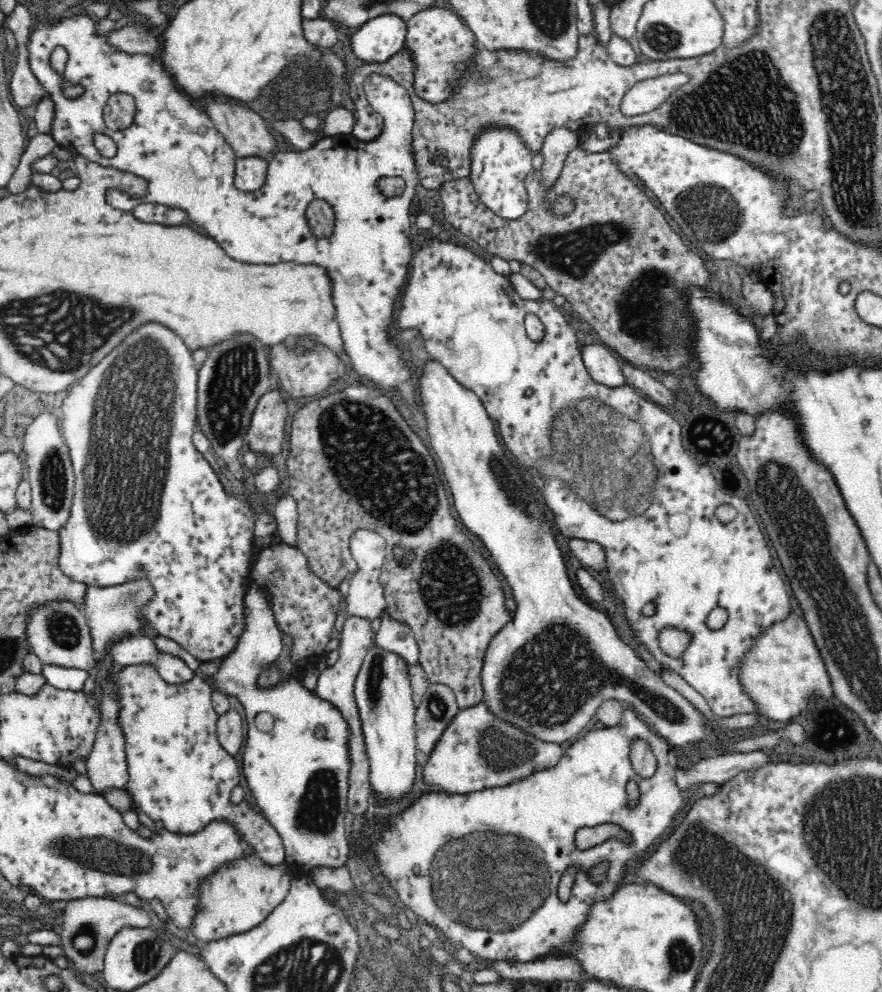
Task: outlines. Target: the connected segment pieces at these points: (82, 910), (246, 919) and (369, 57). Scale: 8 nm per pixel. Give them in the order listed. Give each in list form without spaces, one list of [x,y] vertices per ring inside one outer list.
[[[82,896],[65,903],[64,929],[61,934],[61,946],[71,964],[80,972],[100,976],[105,956],[112,939],[124,929],[150,929],[150,912],[144,906],[129,905],[123,898]]]
[[[244,850],[235,858],[226,862],[218,862],[214,870],[199,875],[190,883],[187,902],[190,904],[190,918],[186,930],[192,932],[197,939],[207,940],[224,938],[233,934],[242,934],[262,925],[266,917],[288,896],[291,887],[292,871],[286,862],[267,863],[256,851]]]
[[[394,15],[373,18],[356,28],[348,38],[351,58],[362,60],[362,65],[386,65],[405,48],[406,23]]]

